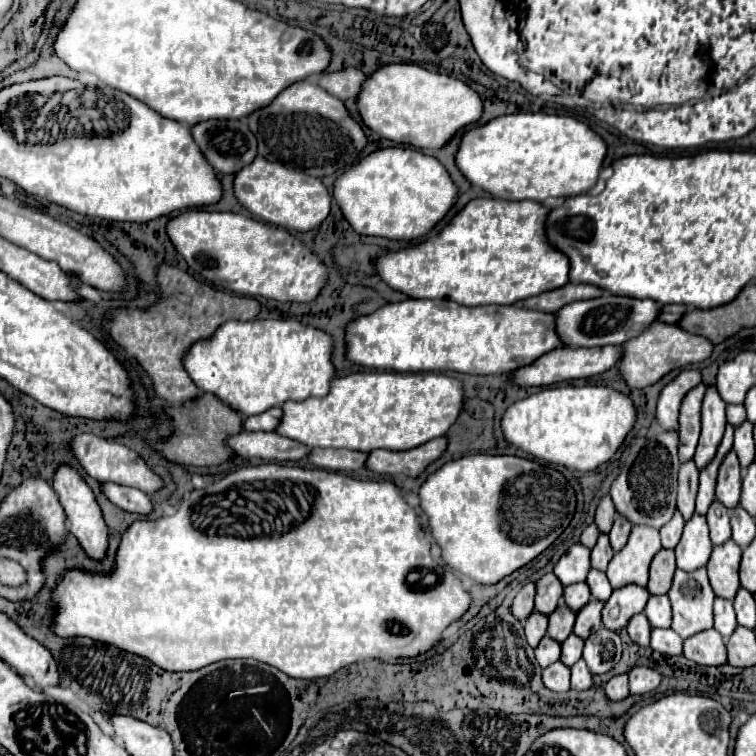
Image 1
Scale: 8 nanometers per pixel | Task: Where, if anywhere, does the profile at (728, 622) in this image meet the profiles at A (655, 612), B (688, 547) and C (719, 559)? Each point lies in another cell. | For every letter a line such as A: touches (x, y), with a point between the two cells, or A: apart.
A: apart
B: apart
C: touches (723, 598)

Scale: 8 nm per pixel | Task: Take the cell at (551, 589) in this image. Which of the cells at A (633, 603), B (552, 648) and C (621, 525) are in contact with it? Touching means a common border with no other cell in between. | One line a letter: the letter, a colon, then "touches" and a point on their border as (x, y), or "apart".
A: apart
B: apart
C: apart

